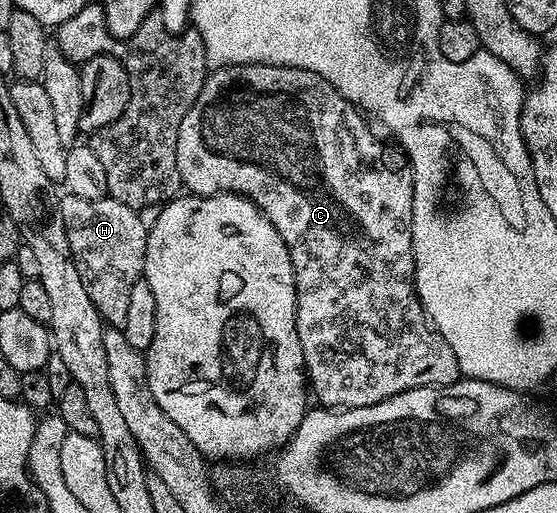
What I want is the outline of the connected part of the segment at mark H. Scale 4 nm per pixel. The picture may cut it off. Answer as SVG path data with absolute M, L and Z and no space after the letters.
M64 193L58 199L57 205L61 220L65 224L65 232L69 236L71 259L75 262L77 276L81 276L81 284L85 284L85 292L89 292L89 300L93 300L93 308L97 308L100 318L108 327L122 328L129 309L129 292L133 284L143 278L149 227L141 224L139 211L130 210L128 206L110 196L101 200L81 200L81 196Z

